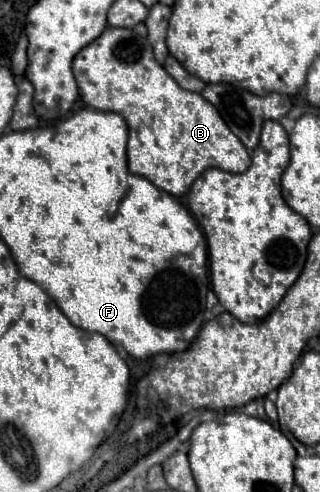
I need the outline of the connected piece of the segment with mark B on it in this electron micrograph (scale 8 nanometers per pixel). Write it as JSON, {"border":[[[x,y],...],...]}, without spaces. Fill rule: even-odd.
{"border":[[[107,27],[101,37],[83,47],[73,59],[73,75],[81,93],[81,99],[97,111],[113,111],[125,117],[129,125],[127,163],[133,175],[149,179],[155,187],[179,197],[189,191],[191,183],[209,167],[223,169],[227,173],[243,173],[249,165],[249,153],[245,145],[227,129],[219,111],[205,101],[199,93],[179,87],[173,77],[155,61],[151,43],[137,35],[133,29]]]}

